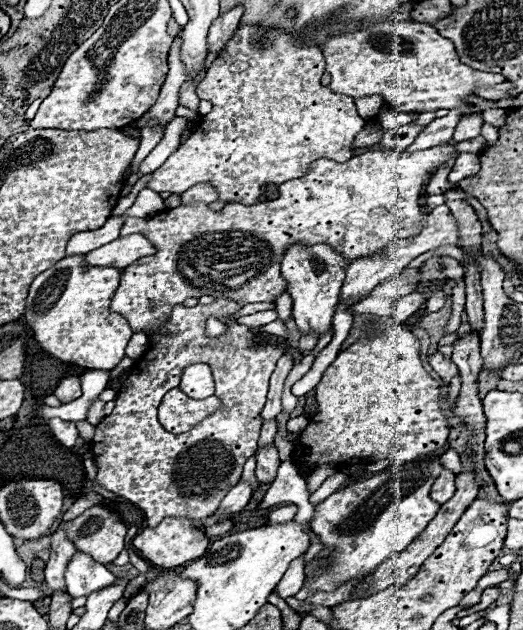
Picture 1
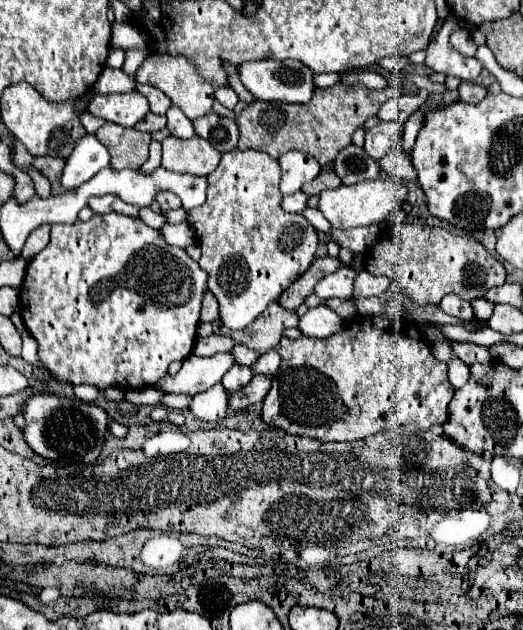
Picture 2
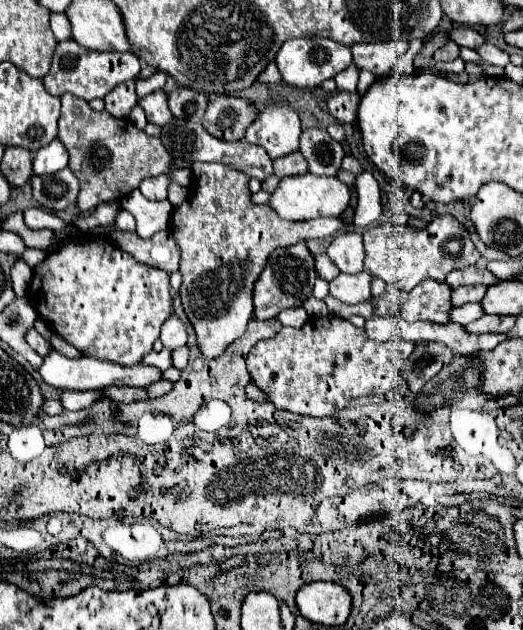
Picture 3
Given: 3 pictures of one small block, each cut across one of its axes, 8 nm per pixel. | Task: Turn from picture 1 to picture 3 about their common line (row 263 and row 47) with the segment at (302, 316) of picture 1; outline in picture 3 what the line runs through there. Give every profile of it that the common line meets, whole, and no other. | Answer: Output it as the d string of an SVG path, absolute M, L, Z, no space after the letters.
M296 38L286 40L276 54L276 66L282 74L282 82L296 88L318 88L324 80L334 78L338 72L346 70L352 64L352 52L348 46L338 44L328 38Z

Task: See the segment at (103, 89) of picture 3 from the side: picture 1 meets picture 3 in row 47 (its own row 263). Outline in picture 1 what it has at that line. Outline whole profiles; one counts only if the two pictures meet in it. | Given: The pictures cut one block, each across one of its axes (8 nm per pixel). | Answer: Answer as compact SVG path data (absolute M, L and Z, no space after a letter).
M66 256L56 266L32 282L24 320L34 332L38 346L52 358L80 368L110 370L124 358L124 348L132 338L130 326L108 310L110 296L116 292L120 282L120 270L96 268L84 270L80 256Z

